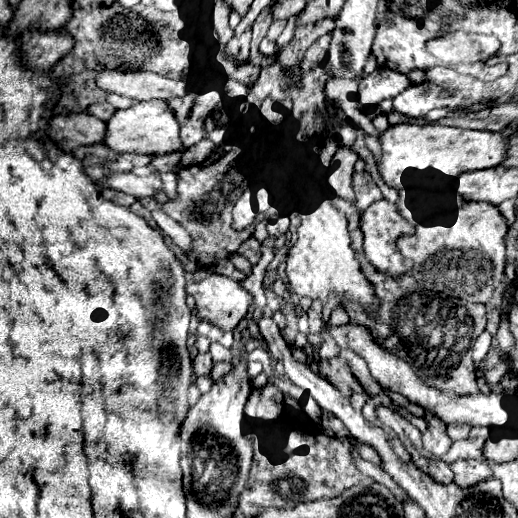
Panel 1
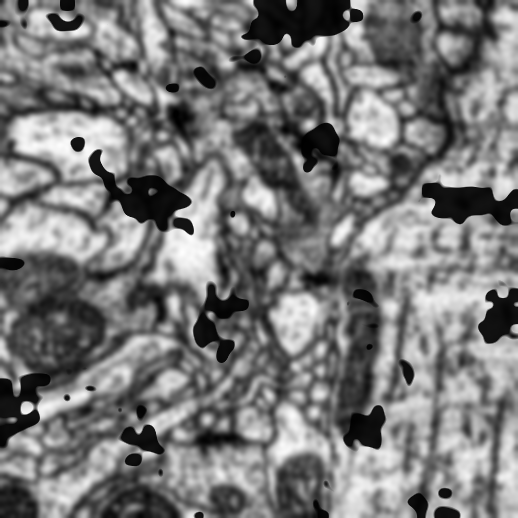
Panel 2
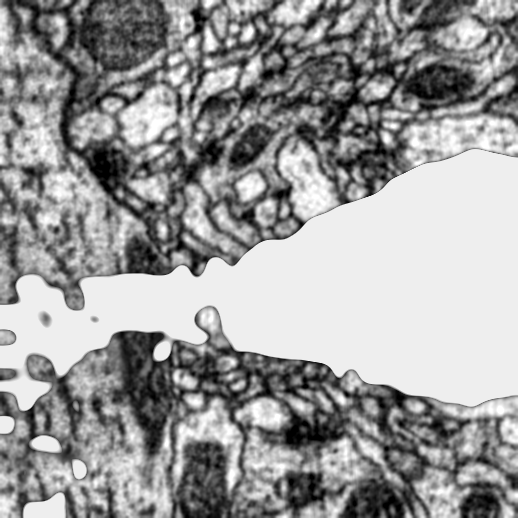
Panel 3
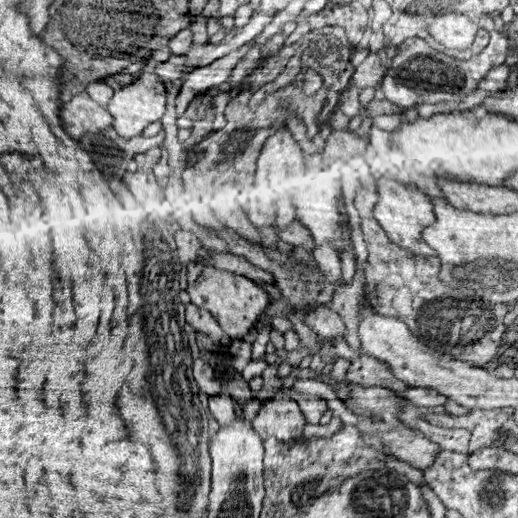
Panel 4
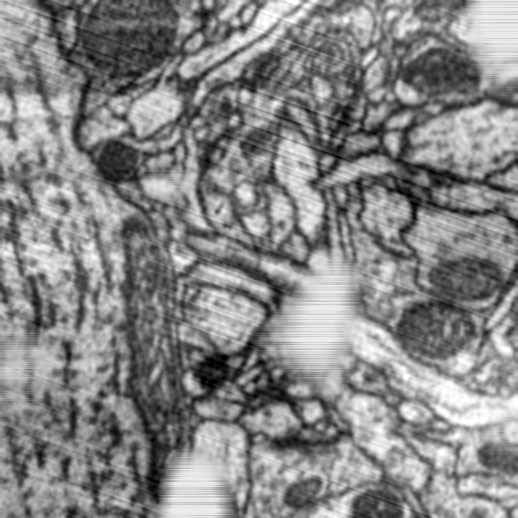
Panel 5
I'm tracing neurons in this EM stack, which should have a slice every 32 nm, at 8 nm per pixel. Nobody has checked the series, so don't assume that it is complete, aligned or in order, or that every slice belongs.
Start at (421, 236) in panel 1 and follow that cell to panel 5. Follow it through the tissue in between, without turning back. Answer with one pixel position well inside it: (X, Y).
(467, 258)

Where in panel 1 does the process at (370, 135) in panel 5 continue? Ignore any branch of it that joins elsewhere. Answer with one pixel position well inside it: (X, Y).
(339, 180)

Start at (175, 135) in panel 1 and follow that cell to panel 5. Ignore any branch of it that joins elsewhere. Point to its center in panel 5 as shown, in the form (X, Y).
(165, 104)

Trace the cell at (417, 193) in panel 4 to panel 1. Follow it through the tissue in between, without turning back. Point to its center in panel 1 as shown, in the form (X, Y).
(381, 223)

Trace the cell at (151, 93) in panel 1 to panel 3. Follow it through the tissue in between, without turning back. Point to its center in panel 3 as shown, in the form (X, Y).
(179, 76)

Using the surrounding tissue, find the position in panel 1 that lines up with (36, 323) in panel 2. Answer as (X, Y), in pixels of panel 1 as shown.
(449, 315)

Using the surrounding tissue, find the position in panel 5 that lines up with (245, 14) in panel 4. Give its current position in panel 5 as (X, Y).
(251, 15)

